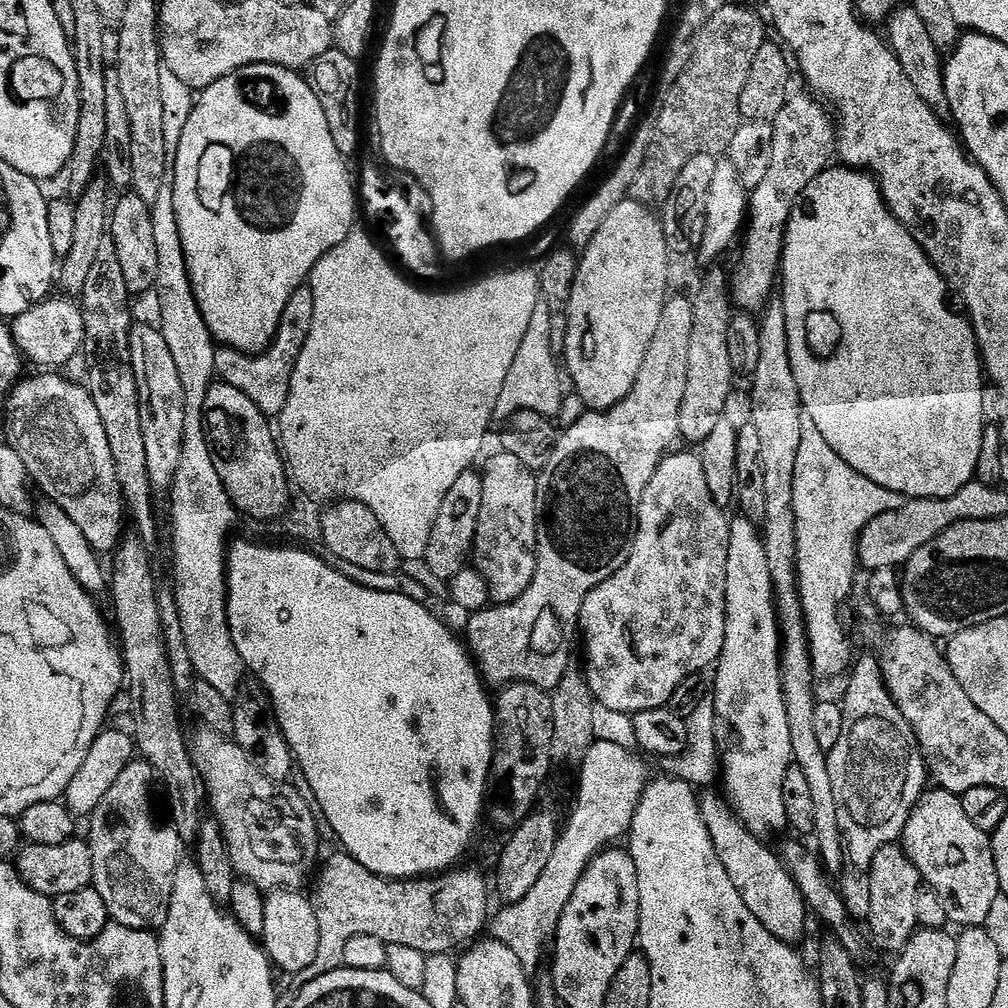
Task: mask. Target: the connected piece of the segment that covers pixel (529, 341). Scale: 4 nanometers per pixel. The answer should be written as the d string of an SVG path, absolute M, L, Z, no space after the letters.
M541 298L534 310L534 318L530 318L526 338L522 338L522 346L518 346L518 354L514 354L510 374L506 374L506 382L502 385L502 394L498 394L498 406L494 406L493 421L504 426L518 411L536 411L549 418L559 417L566 395L566 389L560 385L560 376L562 380L561 365L550 346L550 306L546 306Z

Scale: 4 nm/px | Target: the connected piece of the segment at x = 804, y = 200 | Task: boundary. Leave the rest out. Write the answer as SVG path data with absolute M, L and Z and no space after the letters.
M829 166L825 172L818 174L818 178L814 178L814 182L810 182L810 186L806 186L806 190L800 196L800 200L796 203L796 208L792 212L792 217L788 223L788 229L784 235L784 259L782 261L782 299L784 301L784 309L786 310L786 338L790 342L790 366L794 370L794 382L798 382L798 390L800 391L800 402L804 409L804 415L811 418L814 426L818 426L818 431L822 434L822 438L826 438L826 442L830 442L830 446L841 456L847 464L854 470L858 470L858 474L862 474L866 478L870 478L870 482L878 482L878 486L882 486L886 490L894 490L900 496L911 498L914 500L933 500L934 498L950 498L954 494L958 494L958 490L962 490L962 486L973 483L976 467L978 466L978 450L982 450L982 434L986 417L984 417L984 380L986 384L986 372L982 367L982 357L980 355L980 345L976 342L976 333L972 331L972 325L963 315L955 316L952 308L948 305L948 296L950 297L950 289L944 283L944 279L940 277L940 272L932 265L932 258L929 253L922 250L922 246L918 246L918 242L914 242L914 238L906 230L906 226L902 226L902 222L898 222L898 218L894 218L892 211L886 206L884 195L880 193L880 186L869 173L863 170L855 170L847 166Z

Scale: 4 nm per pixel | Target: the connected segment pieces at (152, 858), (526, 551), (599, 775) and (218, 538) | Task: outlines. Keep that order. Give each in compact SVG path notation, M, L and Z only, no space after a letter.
M139 758L133 759L132 763L126 766L126 770L122 770L122 774L118 774L117 780L114 781L114 786L110 786L110 790L106 790L106 798L102 798L102 802L98 802L98 806L92 811L90 817L92 825L88 828L88 836L86 835L86 843L92 852L92 884L96 892L102 894L102 902L106 902L106 910L109 917L115 923L134 930L142 930L143 932L159 930L164 927L166 914L170 914L170 894L174 890L174 874L178 870L182 859L182 853L180 853L182 841L175 828L171 826L163 828L162 825L156 824L155 818L152 817L152 780L154 784L154 773L149 764L145 764Z
M503 450L496 453L482 467L482 510L478 510L478 530L472 543L471 559L490 586L493 605L514 602L530 586L536 569L536 522L538 519L538 476L514 454Z
M596 739L592 743L578 765L580 785L576 788L576 805L563 821L558 846L554 846L554 854L550 854L542 878L538 878L522 902L504 904L501 912L491 917L491 939L508 946L529 974L535 973L544 955L545 960L549 955L562 914L592 859L609 846L623 841L632 828L638 802L650 783L647 766L639 760L639 755L634 755L627 748L614 746L614 742Z
M162 70L162 110L164 110L164 128L166 133L166 178L162 181L158 198L150 205L152 221L154 222L154 243L158 245L158 278L154 296L160 299L160 321L158 327L166 338L166 346L170 346L170 354L178 365L178 379L182 381L182 394L186 398L186 430L182 434L182 458L178 458L178 474L174 474L174 482L170 489L172 495L172 512L176 515L176 588L174 595L178 614L182 618L182 634L186 634L186 647L190 649L190 658L194 662L197 677L205 680L222 698L233 701L238 690L245 683L246 669L238 650L232 641L228 625L228 557L224 539L232 528L232 523L238 519L238 513L228 497L226 486L222 486L222 478L218 478L218 470L214 470L214 458L210 454L210 446L204 433L204 406L206 394L212 389L217 379L214 366L214 354L218 347L212 339L210 330L200 313L196 295L192 293L192 280L188 277L188 267L184 261L182 250L182 234L178 234L178 214L174 214L174 166L178 162L178 142L182 142L182 130L186 130L186 122L190 122L194 89L186 86L182 78L177 78L171 70Z

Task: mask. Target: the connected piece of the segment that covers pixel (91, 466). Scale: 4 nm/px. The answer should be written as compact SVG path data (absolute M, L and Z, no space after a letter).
M64 374L36 375L40 376L21 379L8 393L8 407L2 412L6 443L22 458L31 483L70 514L94 551L115 553L124 524L126 528L126 509L94 399L83 383L75 384L60 376Z

